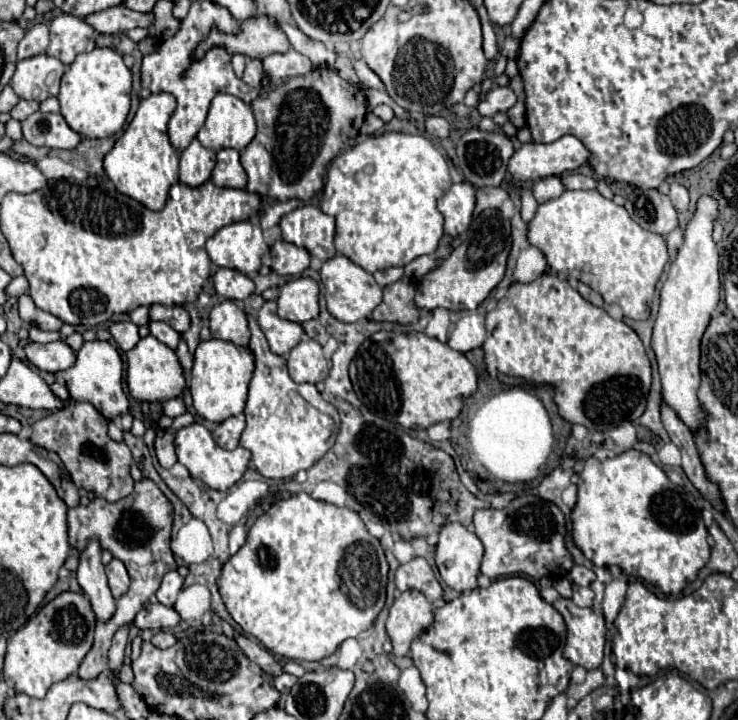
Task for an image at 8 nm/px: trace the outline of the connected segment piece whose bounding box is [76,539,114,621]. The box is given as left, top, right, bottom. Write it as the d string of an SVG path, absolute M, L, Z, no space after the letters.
M90 539L86 549L80 553L80 565L76 579L92 603L92 609L100 621L108 621L114 615L114 597L110 593L104 565L100 561L102 549L96 539Z

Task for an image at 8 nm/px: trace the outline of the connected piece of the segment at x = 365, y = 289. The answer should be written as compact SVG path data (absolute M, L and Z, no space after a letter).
M336 255L332 259L328 259L322 269L320 269L320 277L322 283L326 287L326 303L328 303L328 311L338 319L338 321L346 321L346 323L354 323L360 319L370 317L370 313L374 311L376 305L380 305L382 301L382 289L378 287L378 283L374 281L372 273L364 271L362 267L358 267L356 263L352 263L348 257L344 255Z

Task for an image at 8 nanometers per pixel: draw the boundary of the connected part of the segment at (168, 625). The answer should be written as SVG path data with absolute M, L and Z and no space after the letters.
M154 603L154 605L148 605L146 609L142 609L136 615L134 625L138 625L140 629L172 629L180 621L182 619L174 611L174 607L166 607L162 603Z

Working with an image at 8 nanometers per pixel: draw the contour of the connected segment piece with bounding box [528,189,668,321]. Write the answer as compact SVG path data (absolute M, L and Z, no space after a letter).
M592 189L592 191L564 191L558 199L538 205L536 217L528 225L528 241L530 241L530 245L538 247L544 253L548 265L558 275L582 279L582 283L590 285L596 293L602 295L606 305L618 305L624 313L624 317L640 319L640 321L650 317L650 305L652 305L656 281L660 279L662 269L668 263L666 241L662 235L642 229L626 213L624 207L602 197L596 189Z

